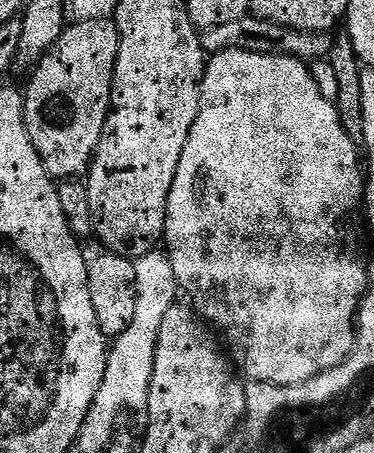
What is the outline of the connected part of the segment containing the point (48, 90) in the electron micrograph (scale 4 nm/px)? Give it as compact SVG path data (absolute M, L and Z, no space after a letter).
M116 19L81 20L78 24L70 23L57 41L53 43L53 47L36 61L37 69L34 70L33 77L29 80L29 85L23 88L23 95L25 97L25 125L29 131L31 142L39 154L39 158L45 163L47 174L52 176L54 181L62 182L61 180L69 180L72 176L84 177L89 171L90 164L93 163L93 154L97 151L101 135L103 134L105 120L109 117L109 99L113 93L113 71L115 70L115 62L117 61L120 45L121 39L119 38Z

